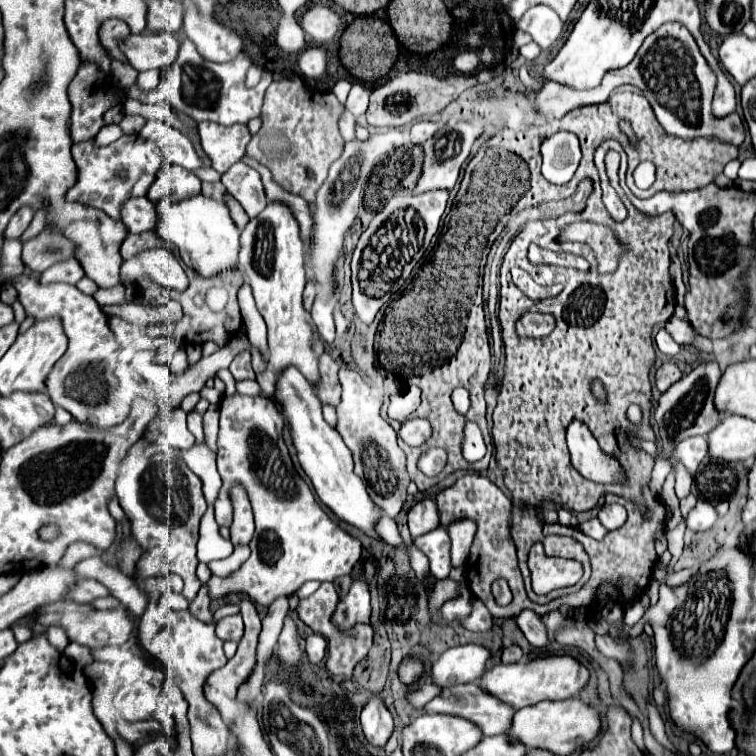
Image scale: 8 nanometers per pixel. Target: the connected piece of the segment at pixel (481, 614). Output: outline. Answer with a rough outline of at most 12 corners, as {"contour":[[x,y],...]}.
{"contour":[[482,601],[474,603],[472,615],[464,619],[466,629],[492,629],[492,615]]}

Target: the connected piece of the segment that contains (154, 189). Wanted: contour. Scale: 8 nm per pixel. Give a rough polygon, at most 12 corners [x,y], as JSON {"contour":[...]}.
{"contour":[[164,159],[148,199],[186,199],[200,179]]}

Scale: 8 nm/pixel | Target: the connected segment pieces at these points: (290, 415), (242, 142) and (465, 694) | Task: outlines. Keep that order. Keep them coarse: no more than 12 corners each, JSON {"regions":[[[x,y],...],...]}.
{"regions":[[[276,383],[300,465],[320,501],[364,535],[382,509],[352,453],[324,421],[310,383]],[[198,125],[212,167],[224,173],[250,141],[246,125]],[[476,683],[442,689],[424,711],[470,719],[484,735],[514,715]]]}

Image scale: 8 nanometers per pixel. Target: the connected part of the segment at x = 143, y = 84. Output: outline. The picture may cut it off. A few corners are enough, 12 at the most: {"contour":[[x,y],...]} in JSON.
{"contour":[[160,71],[138,73],[136,85],[150,91],[158,85]]}

